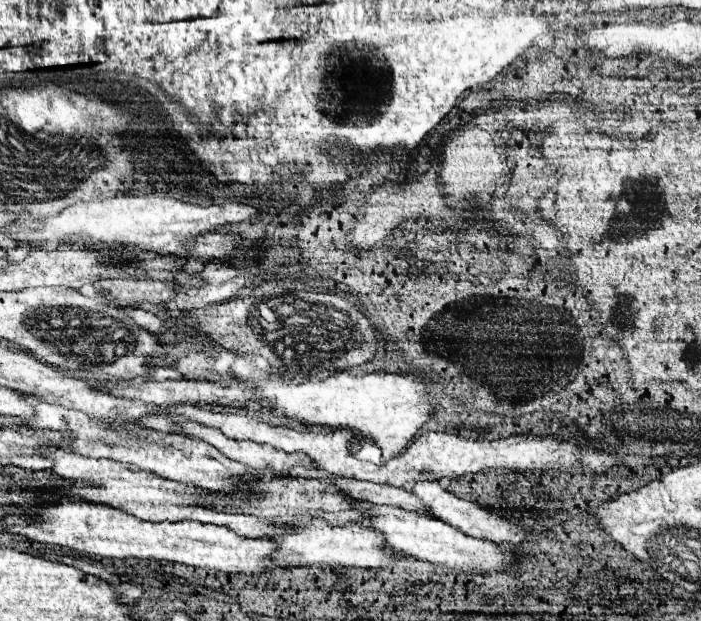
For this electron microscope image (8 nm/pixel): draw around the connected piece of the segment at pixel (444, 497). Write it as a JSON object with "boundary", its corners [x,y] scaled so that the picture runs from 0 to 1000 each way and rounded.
{"boundary":[[[605,775],[605,778],[593,778],[591,781],[591,794],[613,816],[613,826],[645,845],[645,849],[653,849],[659,852],[662,858],[668,862],[676,862],[676,865],[688,865],[688,868],[696,868],[696,871],[705,871],[710,878],[742,878],[750,871],[750,852],[745,845],[736,845],[736,842],[728,842],[722,833],[713,833],[710,826],[702,826],[696,820],[690,820],[688,813],[682,810],[673,810],[673,807],[662,807],[656,800],[650,800],[648,794],[642,791],[633,791],[622,775]]]}

